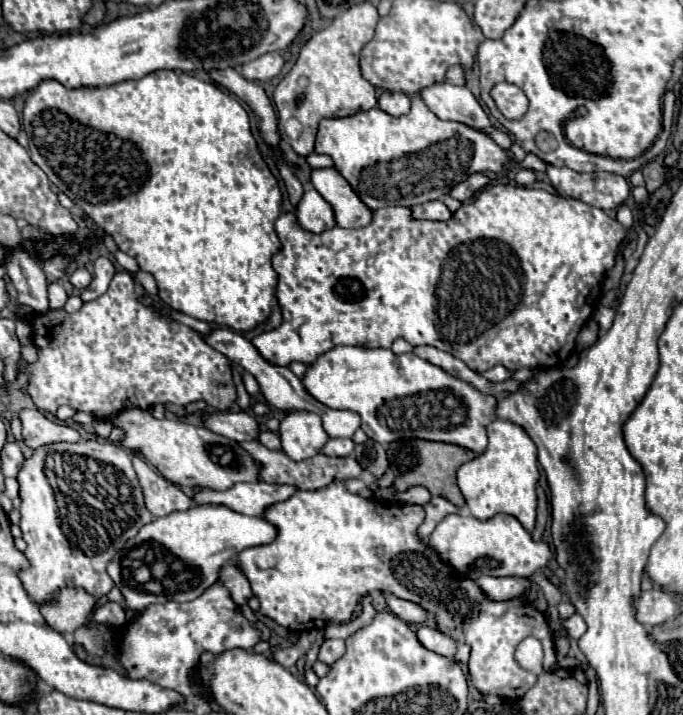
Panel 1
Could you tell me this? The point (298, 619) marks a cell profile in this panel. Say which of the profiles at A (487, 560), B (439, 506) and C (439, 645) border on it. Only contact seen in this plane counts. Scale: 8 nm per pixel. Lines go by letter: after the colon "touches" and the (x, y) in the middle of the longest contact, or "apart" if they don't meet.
A: touches (449, 562)
B: touches (420, 525)
C: touches (444, 633)

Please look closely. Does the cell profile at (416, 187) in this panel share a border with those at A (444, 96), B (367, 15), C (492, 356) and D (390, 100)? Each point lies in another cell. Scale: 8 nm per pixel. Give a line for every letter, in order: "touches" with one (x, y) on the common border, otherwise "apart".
A: touches (463, 123)
B: touches (336, 117)
C: touches (392, 205)
D: touches (396, 115)

